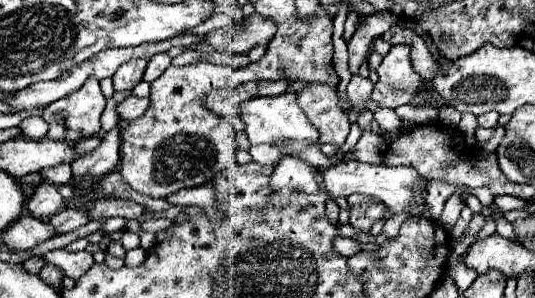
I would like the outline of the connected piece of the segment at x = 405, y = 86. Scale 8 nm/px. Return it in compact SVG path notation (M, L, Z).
M394 45L378 67L378 81L374 83L372 101L380 107L396 109L414 99L420 85L420 75L410 63L410 47Z

